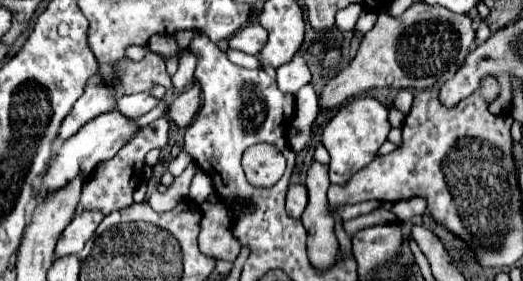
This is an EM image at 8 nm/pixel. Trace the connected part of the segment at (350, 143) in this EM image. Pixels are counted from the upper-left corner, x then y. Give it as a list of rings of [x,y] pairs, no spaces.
[[[357,98],[339,106],[337,114],[323,128],[323,146],[331,156],[329,178],[333,184],[345,184],[357,170],[365,168],[375,156],[391,130],[387,108],[375,98]]]

